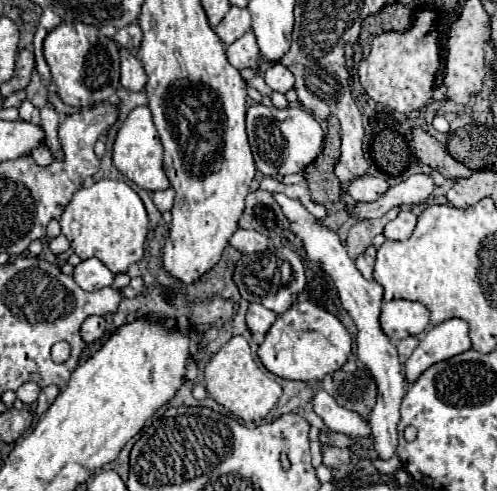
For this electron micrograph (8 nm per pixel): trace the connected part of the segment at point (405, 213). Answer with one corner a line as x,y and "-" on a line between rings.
405,208
405,210
399,212
399,216
395,220
391,220
385,226
383,234
385,234
387,240
407,240
413,234
415,224
417,224
417,216
411,210

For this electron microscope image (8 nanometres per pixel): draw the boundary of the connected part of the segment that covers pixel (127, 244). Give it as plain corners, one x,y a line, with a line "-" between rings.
99,180
89,188
81,188
73,196
59,224
63,236
67,236
73,252
81,260
95,256
113,274
121,274
127,272
131,264
137,264
141,260
149,218
141,198
129,184
121,180

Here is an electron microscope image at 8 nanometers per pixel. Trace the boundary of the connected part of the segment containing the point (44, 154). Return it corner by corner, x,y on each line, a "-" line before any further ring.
39,146
37,150
33,150
33,160
35,160
39,166
49,166
51,160
53,160
53,156
51,156
51,152
49,152
47,146

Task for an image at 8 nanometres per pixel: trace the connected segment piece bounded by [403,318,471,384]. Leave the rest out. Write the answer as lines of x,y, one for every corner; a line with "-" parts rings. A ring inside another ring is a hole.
461,318
445,320
439,326
433,326
423,336
415,352
409,356
409,360
403,366
405,378
409,384
413,384
413,380
417,380
421,372
425,372
425,368
441,360
449,360
467,350
471,350
469,324

